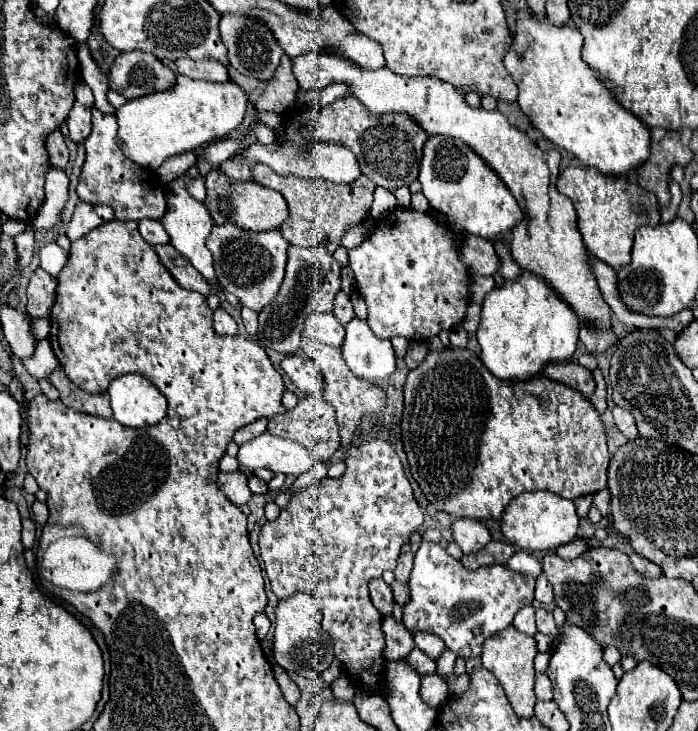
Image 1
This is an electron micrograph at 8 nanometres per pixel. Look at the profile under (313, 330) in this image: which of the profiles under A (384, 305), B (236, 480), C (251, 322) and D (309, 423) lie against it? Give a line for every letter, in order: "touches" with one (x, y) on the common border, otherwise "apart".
A: apart
B: apart
C: apart
D: apart

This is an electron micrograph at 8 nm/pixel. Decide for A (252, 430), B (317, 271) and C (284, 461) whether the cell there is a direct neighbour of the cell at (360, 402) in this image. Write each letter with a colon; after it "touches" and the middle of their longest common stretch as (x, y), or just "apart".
A: apart
B: touches (301, 341)
C: apart

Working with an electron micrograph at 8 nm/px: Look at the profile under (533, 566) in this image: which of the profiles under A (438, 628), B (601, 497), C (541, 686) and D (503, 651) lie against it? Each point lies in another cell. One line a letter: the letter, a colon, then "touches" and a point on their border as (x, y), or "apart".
A: touches (518, 572)
B: apart
C: apart
D: apart

